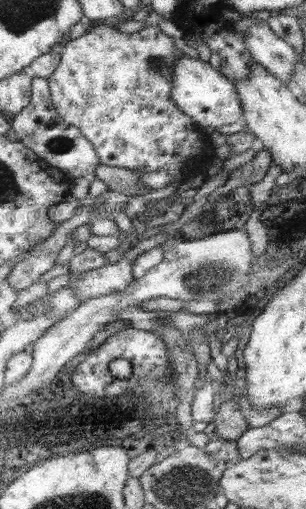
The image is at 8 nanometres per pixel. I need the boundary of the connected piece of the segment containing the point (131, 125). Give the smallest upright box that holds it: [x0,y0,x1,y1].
[48,23,215,181]

